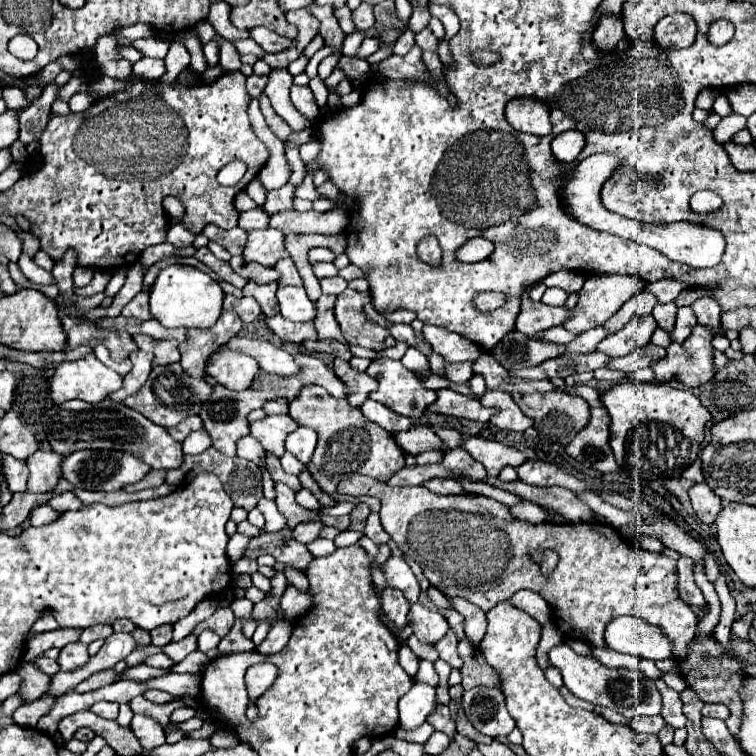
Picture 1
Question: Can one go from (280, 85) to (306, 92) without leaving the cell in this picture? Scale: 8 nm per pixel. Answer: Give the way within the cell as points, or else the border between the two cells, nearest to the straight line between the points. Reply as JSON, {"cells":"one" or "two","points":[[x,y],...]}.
{"cells":"two","points":[[293,84],[290,89],[292,105],[302,115],[310,119],[311,122]]}

